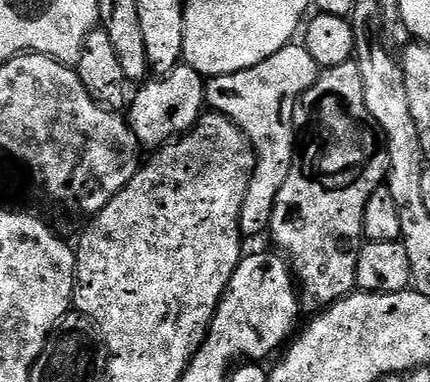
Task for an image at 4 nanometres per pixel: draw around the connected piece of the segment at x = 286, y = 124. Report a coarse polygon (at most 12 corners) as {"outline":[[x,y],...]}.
{"outline":[[293,41],[207,80],[207,106],[258,160],[241,236],[265,234],[294,170],[296,101],[314,57]]}

